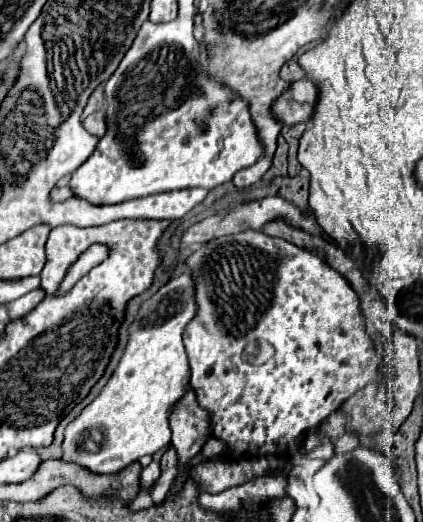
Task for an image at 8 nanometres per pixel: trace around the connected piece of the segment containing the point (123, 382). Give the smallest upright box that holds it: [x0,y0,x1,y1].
[63,273,195,473]

